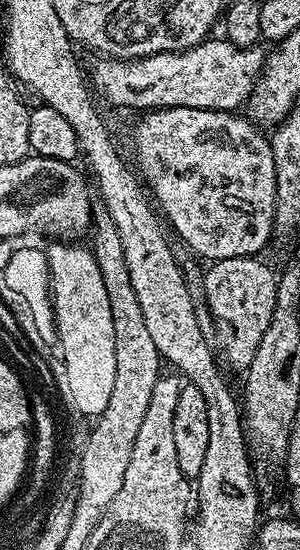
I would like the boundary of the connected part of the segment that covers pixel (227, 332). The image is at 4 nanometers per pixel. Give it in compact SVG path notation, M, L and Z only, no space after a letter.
M257 257L248 259L218 259L205 275L205 303L213 317L216 334L221 334L225 346L225 359L233 367L247 369L263 333L271 325L271 313L275 313L277 300L277 275Z

